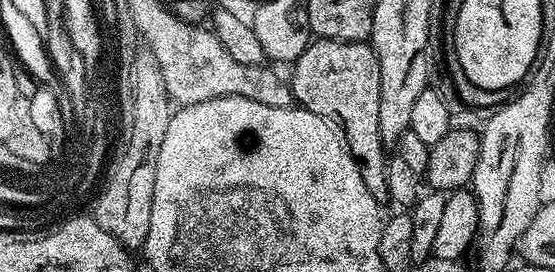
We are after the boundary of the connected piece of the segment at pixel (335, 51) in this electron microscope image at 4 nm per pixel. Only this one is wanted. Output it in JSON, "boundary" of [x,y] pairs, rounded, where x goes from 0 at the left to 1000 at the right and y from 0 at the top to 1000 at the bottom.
{"boundary":[[[562,143],[530,221],[524,257],[521,313],[530,379],[571,419],[571,434],[586,434],[616,485],[647,603],[650,658],[665,713],[686,743],[695,739],[699,577],[690,574],[694,533],[686,522],[686,471],[679,449],[679,404],[686,404],[686,243],[667,158],[616,162],[605,147]]]}

